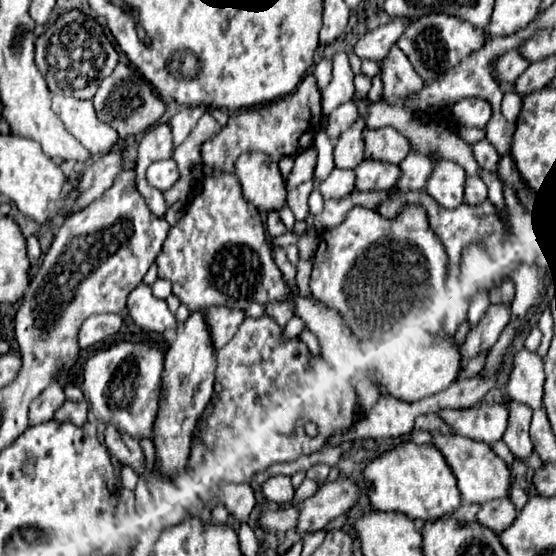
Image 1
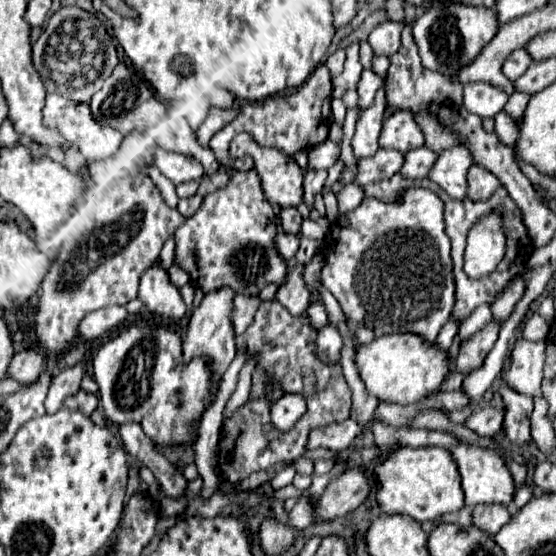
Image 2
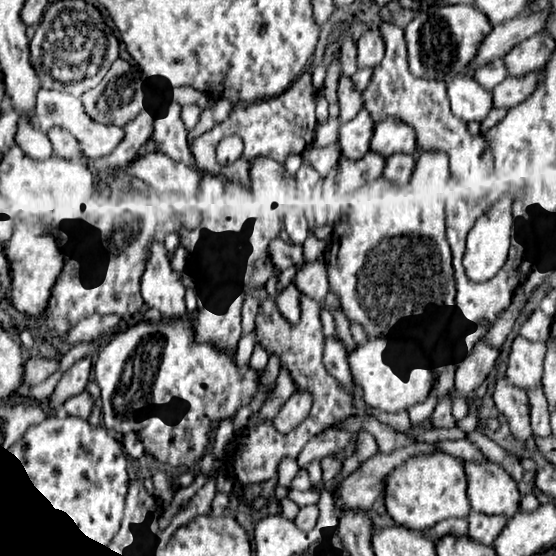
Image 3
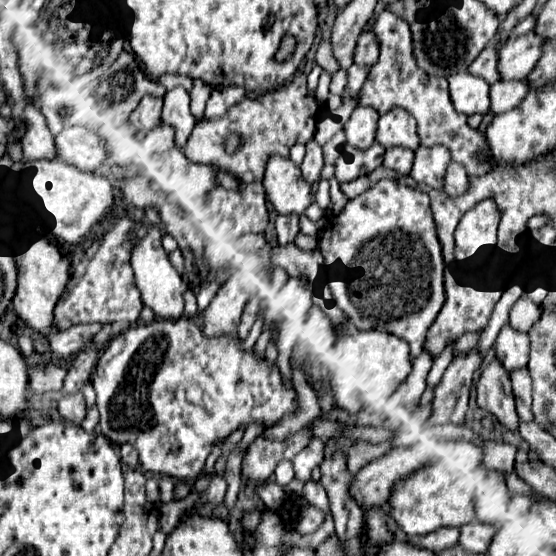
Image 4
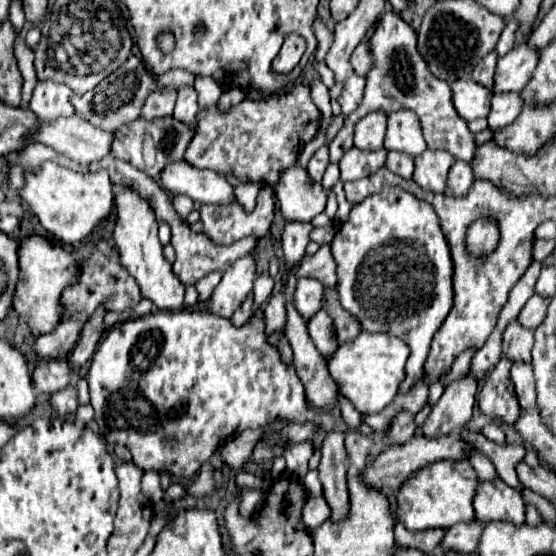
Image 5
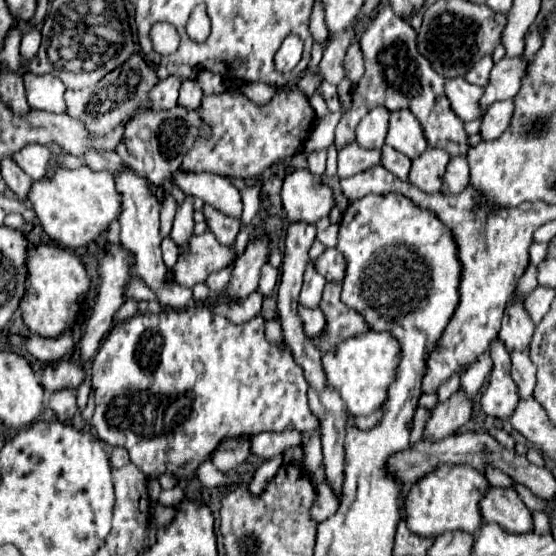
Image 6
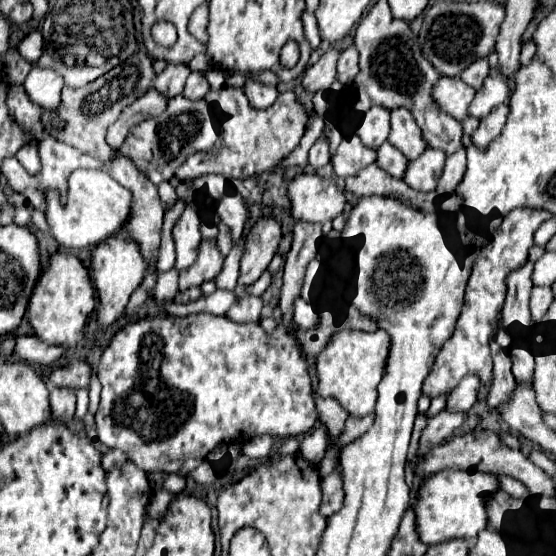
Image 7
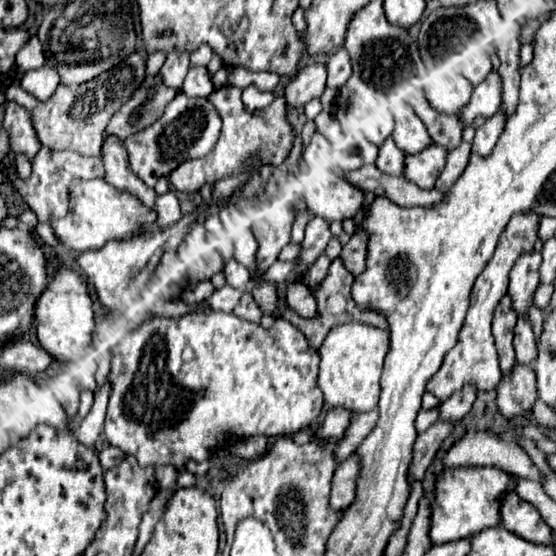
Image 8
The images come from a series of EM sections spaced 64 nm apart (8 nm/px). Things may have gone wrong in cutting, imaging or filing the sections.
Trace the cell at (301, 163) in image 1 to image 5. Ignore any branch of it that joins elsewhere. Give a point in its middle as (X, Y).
(400, 79)

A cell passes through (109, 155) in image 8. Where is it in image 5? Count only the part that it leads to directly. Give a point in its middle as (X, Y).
(137, 235)

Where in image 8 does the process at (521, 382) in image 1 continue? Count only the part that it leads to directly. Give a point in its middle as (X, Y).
(524, 276)

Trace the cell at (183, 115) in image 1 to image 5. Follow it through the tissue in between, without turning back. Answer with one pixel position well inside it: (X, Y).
(209, 91)

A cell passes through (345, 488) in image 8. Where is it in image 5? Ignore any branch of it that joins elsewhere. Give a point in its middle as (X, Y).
(316, 512)

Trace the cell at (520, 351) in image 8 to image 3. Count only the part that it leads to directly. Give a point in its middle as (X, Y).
(541, 426)

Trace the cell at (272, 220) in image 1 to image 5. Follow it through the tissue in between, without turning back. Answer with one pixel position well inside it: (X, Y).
(296, 236)

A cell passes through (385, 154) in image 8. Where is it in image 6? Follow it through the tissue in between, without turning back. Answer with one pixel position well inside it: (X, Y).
(400, 165)

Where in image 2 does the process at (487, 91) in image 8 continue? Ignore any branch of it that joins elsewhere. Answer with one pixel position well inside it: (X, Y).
(553, 43)

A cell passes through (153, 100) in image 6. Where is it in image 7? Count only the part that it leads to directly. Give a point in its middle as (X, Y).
(171, 83)

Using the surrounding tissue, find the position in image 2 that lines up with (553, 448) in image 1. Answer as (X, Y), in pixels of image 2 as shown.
(553, 446)

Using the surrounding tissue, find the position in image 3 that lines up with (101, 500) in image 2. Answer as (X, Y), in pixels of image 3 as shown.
(103, 505)

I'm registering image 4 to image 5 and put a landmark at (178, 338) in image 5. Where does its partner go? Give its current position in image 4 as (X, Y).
(183, 343)

